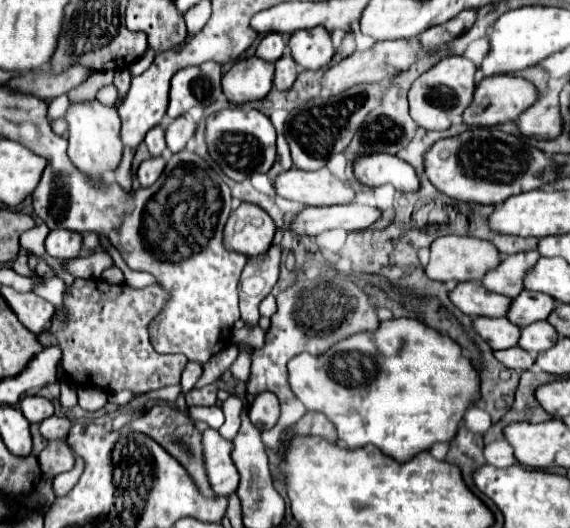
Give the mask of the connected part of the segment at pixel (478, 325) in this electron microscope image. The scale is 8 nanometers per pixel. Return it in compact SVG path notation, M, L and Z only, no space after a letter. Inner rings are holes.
M475 317L473 331L489 343L491 349L509 349L515 347L519 341L519 327L509 323L505 317L491 319L491 317Z

